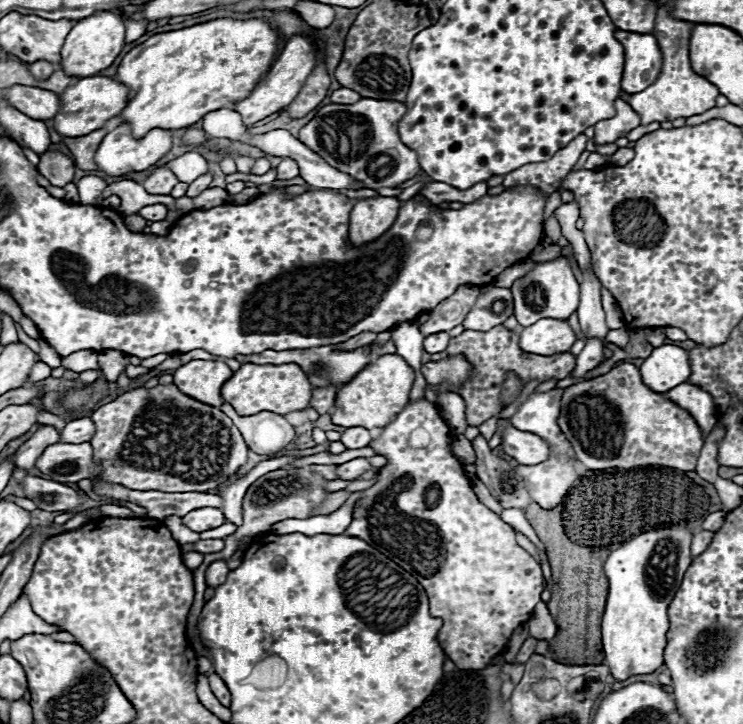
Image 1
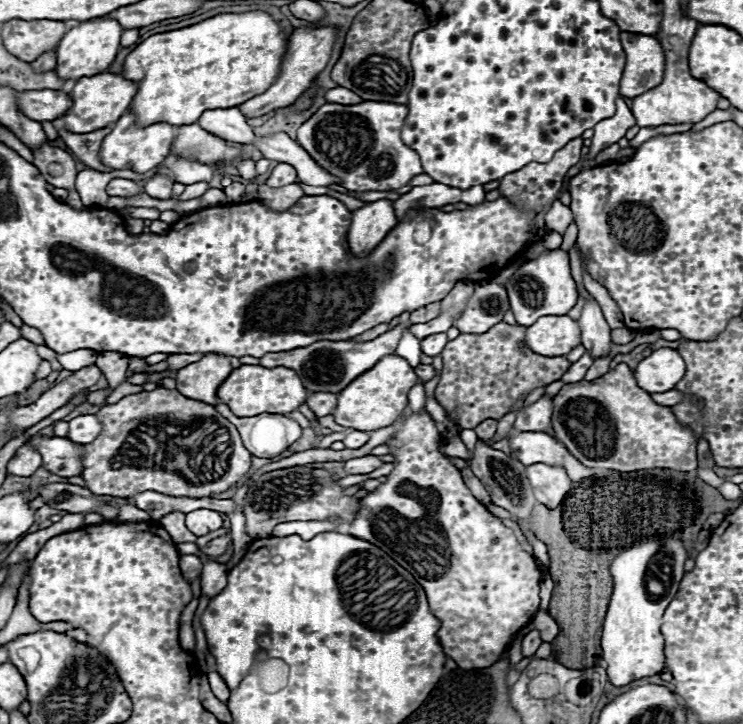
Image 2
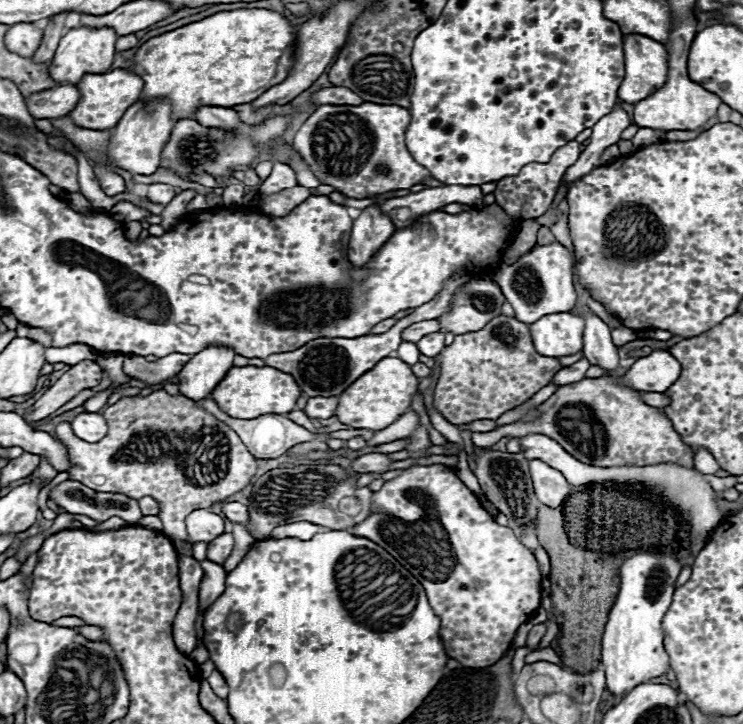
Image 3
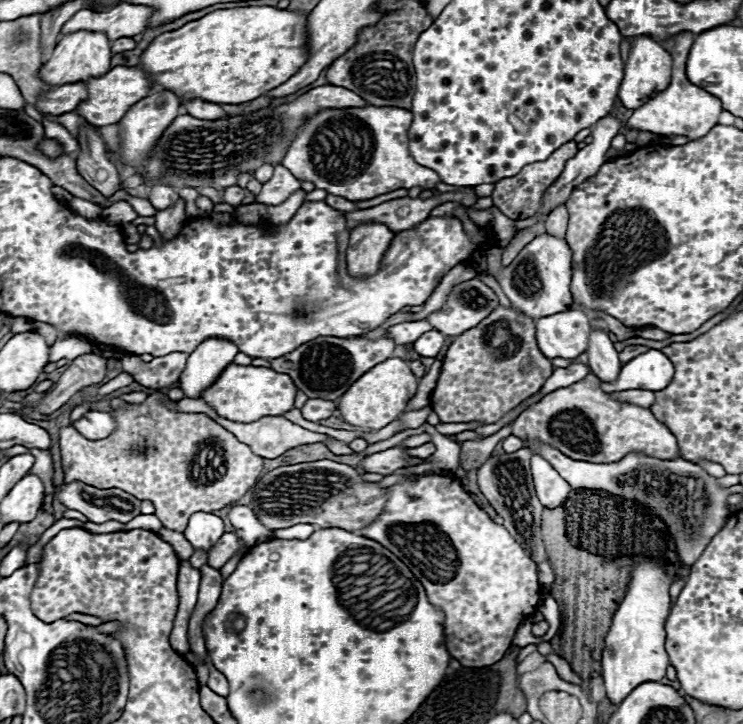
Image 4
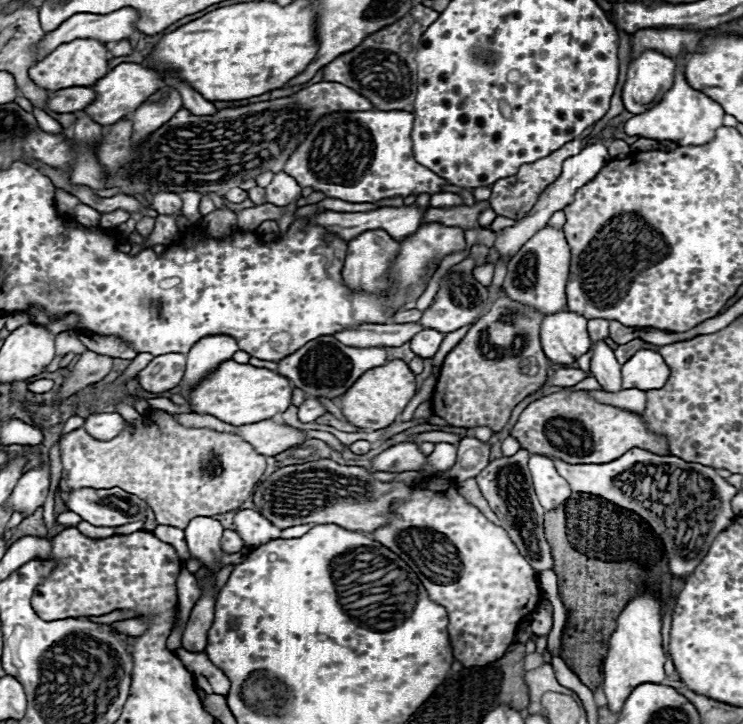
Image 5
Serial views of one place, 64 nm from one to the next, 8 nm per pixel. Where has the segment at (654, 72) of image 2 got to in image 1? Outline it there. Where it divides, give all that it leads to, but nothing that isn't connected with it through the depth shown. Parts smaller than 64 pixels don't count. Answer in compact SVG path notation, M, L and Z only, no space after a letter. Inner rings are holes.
M616 30L614 36L626 52L622 90L628 94L636 94L638 90L650 86L650 82L654 82L662 66L662 54L658 50L656 38L652 34L638 34L626 30Z

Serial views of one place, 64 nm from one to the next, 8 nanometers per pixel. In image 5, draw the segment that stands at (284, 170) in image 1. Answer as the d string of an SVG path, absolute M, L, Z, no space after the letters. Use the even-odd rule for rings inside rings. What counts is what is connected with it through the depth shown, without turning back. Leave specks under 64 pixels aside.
M278 172L278 174L274 174L274 180L266 186L264 198L266 198L266 202L270 202L274 206L286 206L300 198L300 186L286 172Z

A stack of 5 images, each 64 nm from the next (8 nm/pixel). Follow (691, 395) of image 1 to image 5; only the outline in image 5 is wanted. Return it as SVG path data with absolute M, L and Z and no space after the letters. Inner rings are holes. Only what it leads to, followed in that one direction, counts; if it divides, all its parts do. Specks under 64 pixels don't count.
M630 388L630 390L620 390L620 392L602 392L602 390L594 390L592 396L600 402L606 404L614 404L614 406L622 406L626 410L634 410L634 412L644 412L646 408L646 392L638 390L638 388Z

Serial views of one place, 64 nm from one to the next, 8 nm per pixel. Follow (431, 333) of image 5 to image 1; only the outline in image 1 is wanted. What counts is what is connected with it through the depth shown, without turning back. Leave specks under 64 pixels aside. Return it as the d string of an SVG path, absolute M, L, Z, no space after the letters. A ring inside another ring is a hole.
M430 334L430 336L424 338L424 350L430 352L430 354L444 352L446 346L448 346L448 340L450 340L448 334Z

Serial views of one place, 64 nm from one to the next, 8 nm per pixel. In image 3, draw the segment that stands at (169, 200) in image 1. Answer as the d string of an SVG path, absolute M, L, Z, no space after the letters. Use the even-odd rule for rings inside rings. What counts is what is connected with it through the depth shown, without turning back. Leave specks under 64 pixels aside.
M108 164L104 168L94 168L100 184L102 184L102 190L108 194L108 196L116 196L116 194L124 194L126 192L126 182L122 176L114 174L108 170Z

